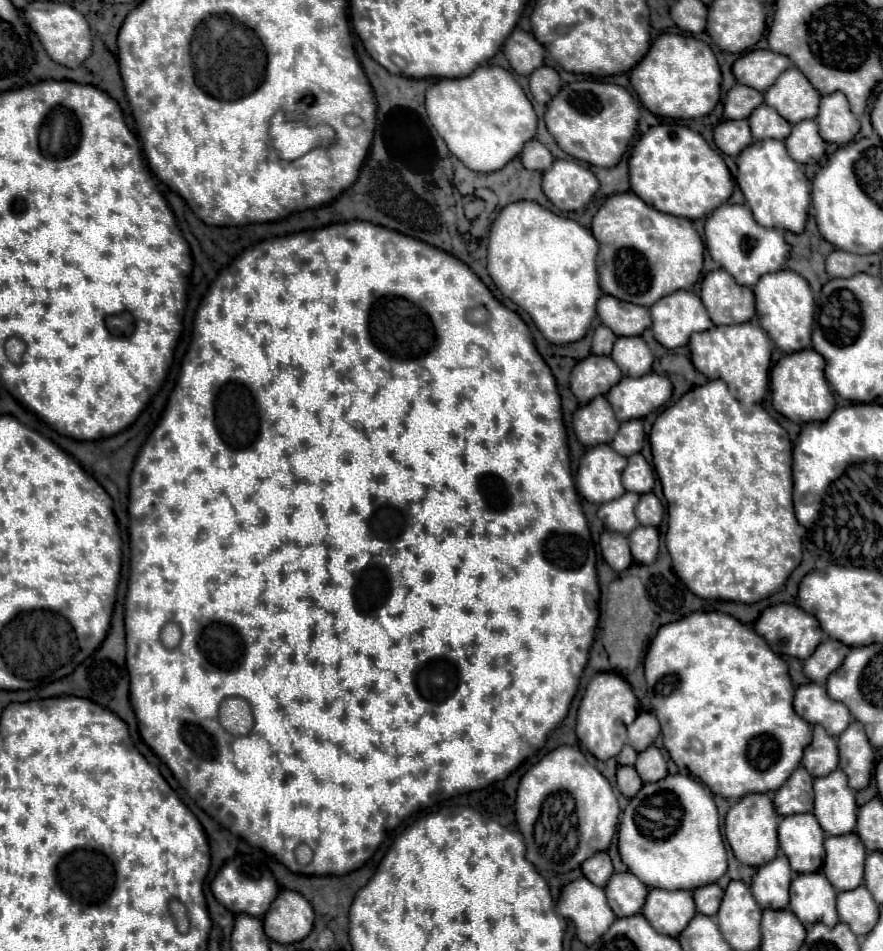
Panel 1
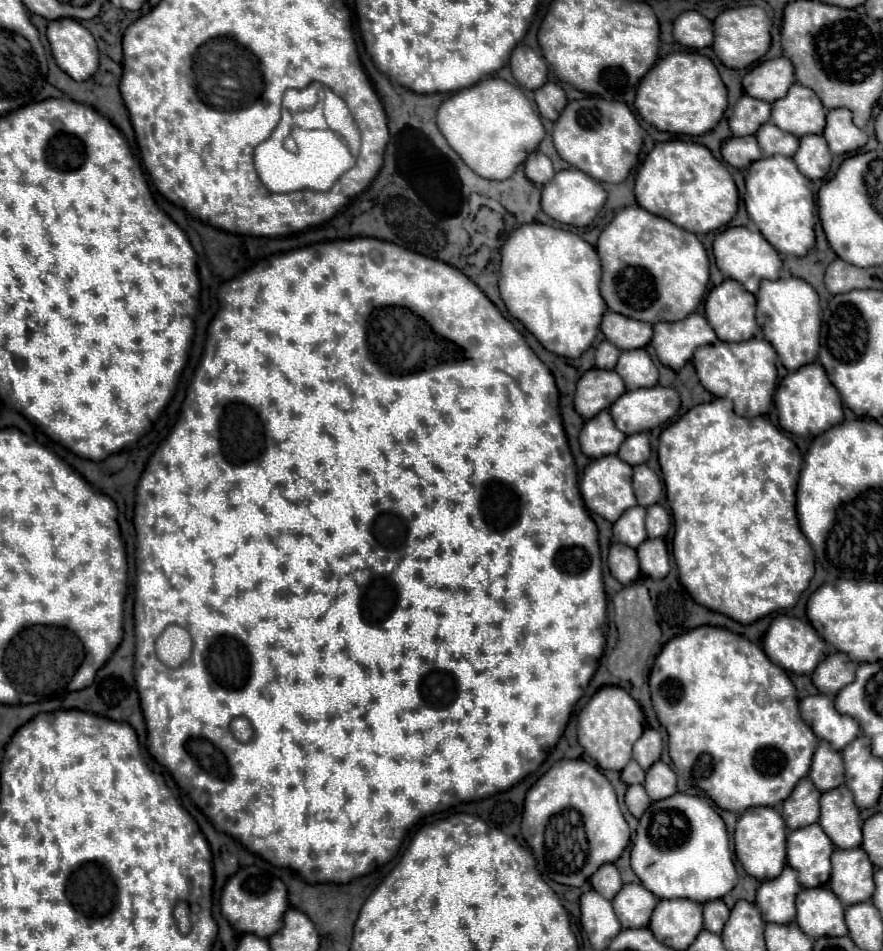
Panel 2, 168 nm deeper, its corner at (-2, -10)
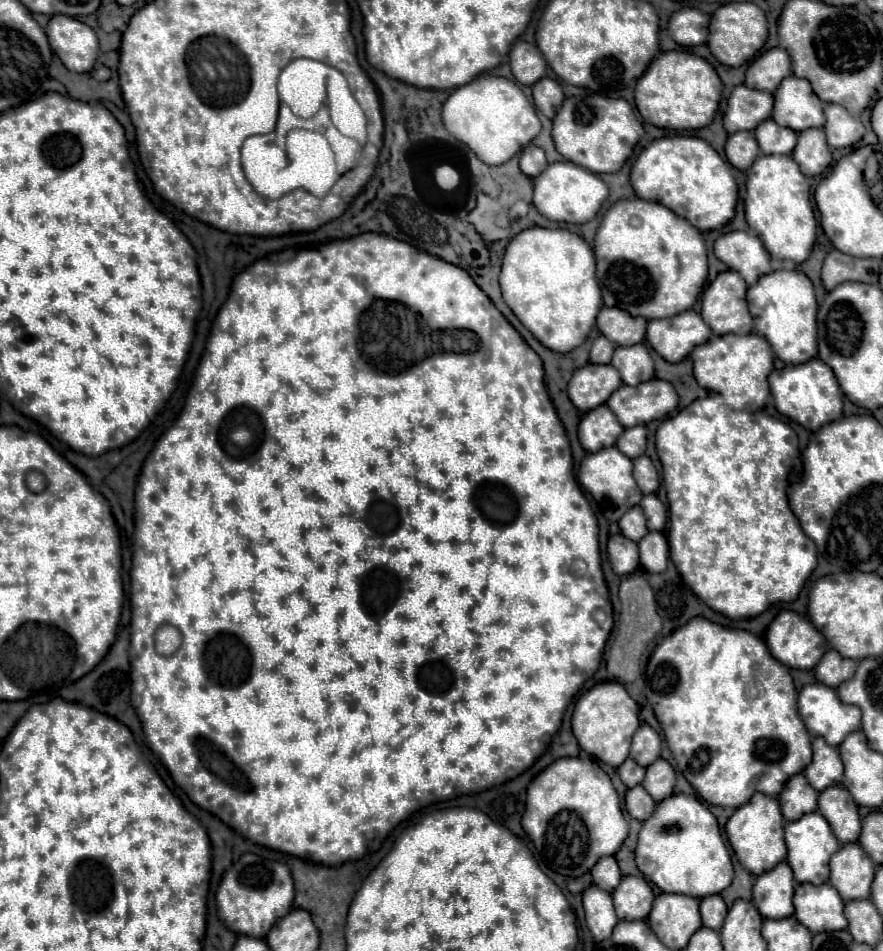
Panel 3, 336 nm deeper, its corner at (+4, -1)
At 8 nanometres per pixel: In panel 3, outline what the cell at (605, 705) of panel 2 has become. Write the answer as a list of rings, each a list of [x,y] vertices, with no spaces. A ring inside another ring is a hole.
[[[604,681],[594,685],[578,699],[572,713],[572,731],[580,747],[594,759],[612,767],[620,765],[628,757],[630,739],[638,727],[640,727],[638,703],[628,695],[628,691],[618,681]]]

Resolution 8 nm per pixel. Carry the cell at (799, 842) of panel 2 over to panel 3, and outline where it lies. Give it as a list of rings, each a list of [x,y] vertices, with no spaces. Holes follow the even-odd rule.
[[[818,811],[802,815],[798,821],[792,821],[784,827],[784,839],[786,839],[786,847],[788,847],[786,861],[790,863],[790,867],[794,871],[794,879],[798,883],[812,883],[812,885],[826,883],[828,875],[830,875],[828,859],[832,853],[836,853],[840,849],[840,843],[834,837],[828,821]]]

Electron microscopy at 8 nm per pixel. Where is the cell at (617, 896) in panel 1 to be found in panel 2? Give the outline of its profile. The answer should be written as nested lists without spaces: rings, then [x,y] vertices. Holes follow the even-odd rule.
[[[624,884],[622,892],[612,900],[622,928],[646,928],[656,904],[658,898],[642,884]]]

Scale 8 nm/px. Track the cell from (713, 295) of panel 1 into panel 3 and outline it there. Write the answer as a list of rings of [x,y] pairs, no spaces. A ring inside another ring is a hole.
[[[736,271],[720,273],[702,295],[702,319],[716,335],[752,331],[752,317],[746,305],[748,285]]]

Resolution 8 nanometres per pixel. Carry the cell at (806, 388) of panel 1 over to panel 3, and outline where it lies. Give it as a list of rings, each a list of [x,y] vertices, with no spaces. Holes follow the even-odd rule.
[[[818,357],[810,359],[808,363],[802,363],[802,365],[786,365],[784,369],[772,371],[768,375],[768,383],[770,383],[770,391],[774,395],[774,405],[776,405],[778,413],[796,421],[798,425],[806,427],[808,431],[818,431],[822,425],[842,417],[840,385],[836,383],[834,371]]]

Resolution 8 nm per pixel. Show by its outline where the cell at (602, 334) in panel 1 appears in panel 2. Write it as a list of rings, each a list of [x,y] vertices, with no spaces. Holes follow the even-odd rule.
[[[604,340],[598,348],[596,348],[596,366],[604,368],[604,370],[614,370],[614,364],[618,362],[620,350],[610,344],[608,340]]]

